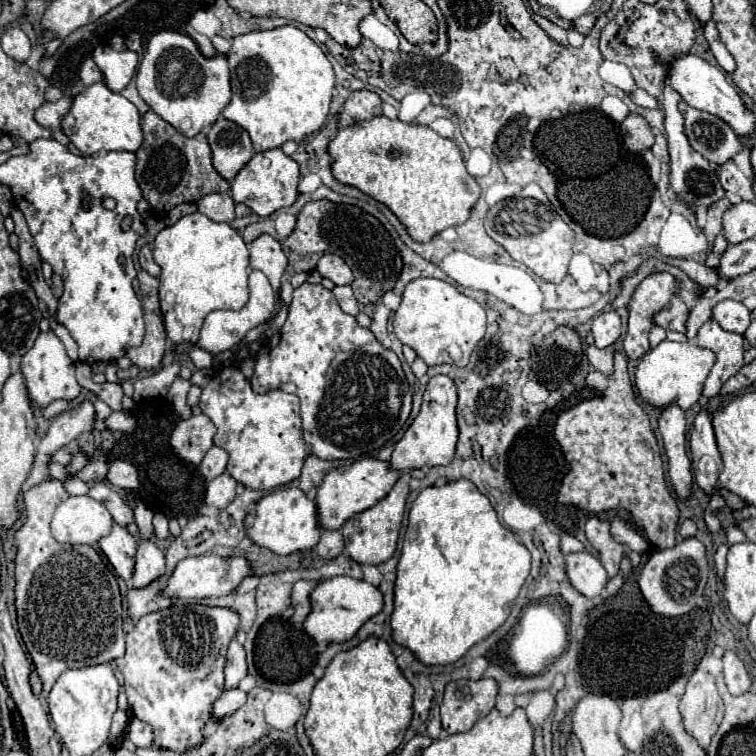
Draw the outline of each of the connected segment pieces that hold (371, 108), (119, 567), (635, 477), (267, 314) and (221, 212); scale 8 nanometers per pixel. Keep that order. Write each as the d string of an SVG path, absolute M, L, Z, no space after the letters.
M368 89L362 91L354 91L350 93L350 97L346 99L342 113L340 113L340 127L348 127L354 125L356 121L364 121L364 119L372 119L382 115L382 99Z
M114 525L112 533L100 539L100 549L116 569L116 573L128 581L134 573L134 555L138 549L138 537L130 535L124 527Z
M616 353L616 371L612 375L590 371L586 381L588 385L594 385L598 395L578 403L568 415L560 415L556 421L554 437L570 463L570 473L562 479L558 501L576 505L594 515L614 509L628 511L630 523L644 533L654 547L668 549L676 545L680 513L666 485L656 435L648 415L636 403L626 361L624 353Z
M252 271L250 273L250 299L248 299L248 303L240 311L212 311L204 319L196 347L204 349L212 355L218 355L226 349L232 349L236 343L240 343L244 339L244 335L250 329L266 323L274 315L274 309L276 309L276 297L274 297L274 289L272 289L270 281L266 279L266 275L262 271Z
M212 193L206 195L198 201L198 211L204 213L206 217L210 217L212 221L226 221L232 223L234 221L234 199L228 193Z

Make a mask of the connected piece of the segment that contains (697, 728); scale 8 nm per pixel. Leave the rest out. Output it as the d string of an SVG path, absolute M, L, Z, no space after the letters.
M700 669L692 673L686 693L680 699L680 713L686 731L700 743L700 747L706 749L724 715L724 703L710 673Z

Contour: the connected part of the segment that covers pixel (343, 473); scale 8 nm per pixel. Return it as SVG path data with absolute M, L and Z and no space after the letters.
M372 457L360 459L346 467L332 469L324 477L322 485L318 487L318 495L316 495L320 527L322 529L340 529L346 519L350 519L352 515L356 515L364 509L370 509L382 497L386 497L390 493L392 485L398 481L398 477L400 477L400 471L394 471L388 461L380 461L380 459L372 459Z

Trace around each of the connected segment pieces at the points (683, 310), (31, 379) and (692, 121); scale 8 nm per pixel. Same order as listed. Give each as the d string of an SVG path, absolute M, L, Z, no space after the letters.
M676 295L670 303L668 309L660 311L654 315L654 324L663 327L664 329L670 329L672 331L680 331L680 333L686 333L686 321L688 321L688 315L690 315L690 309L686 307L686 303Z
M54 331L48 333L40 333L36 339L36 347L32 347L24 357L22 357L22 373L26 379L26 385L30 389L30 399L40 405L40 407L48 407L52 401L56 399L66 399L72 401L78 397L80 393L80 385L76 381L74 375L74 361L66 355L66 349L62 345L62 341L54 335Z
M684 101L678 105L678 109L686 119L684 127L686 127L686 137L690 145L700 155L704 155L704 159L712 161L714 165L724 165L744 149L742 143L738 141L738 135L722 119L710 113L698 111L686 105Z

